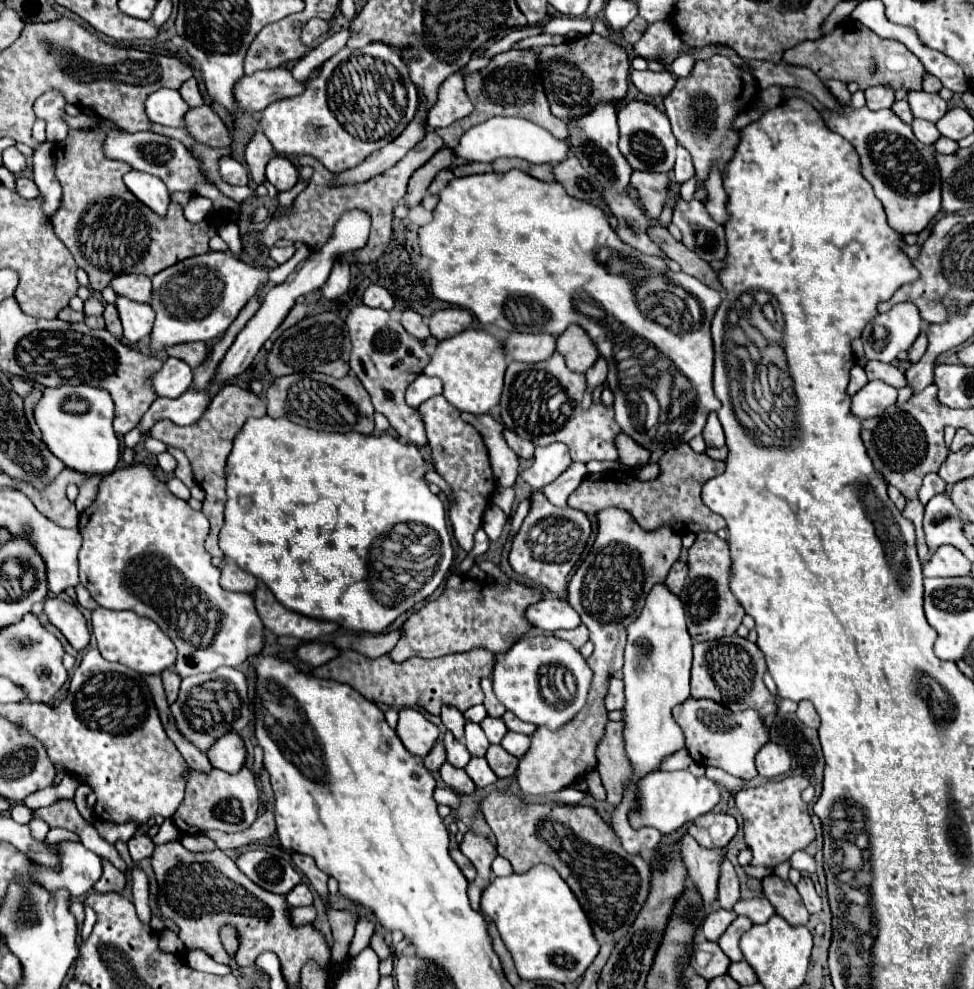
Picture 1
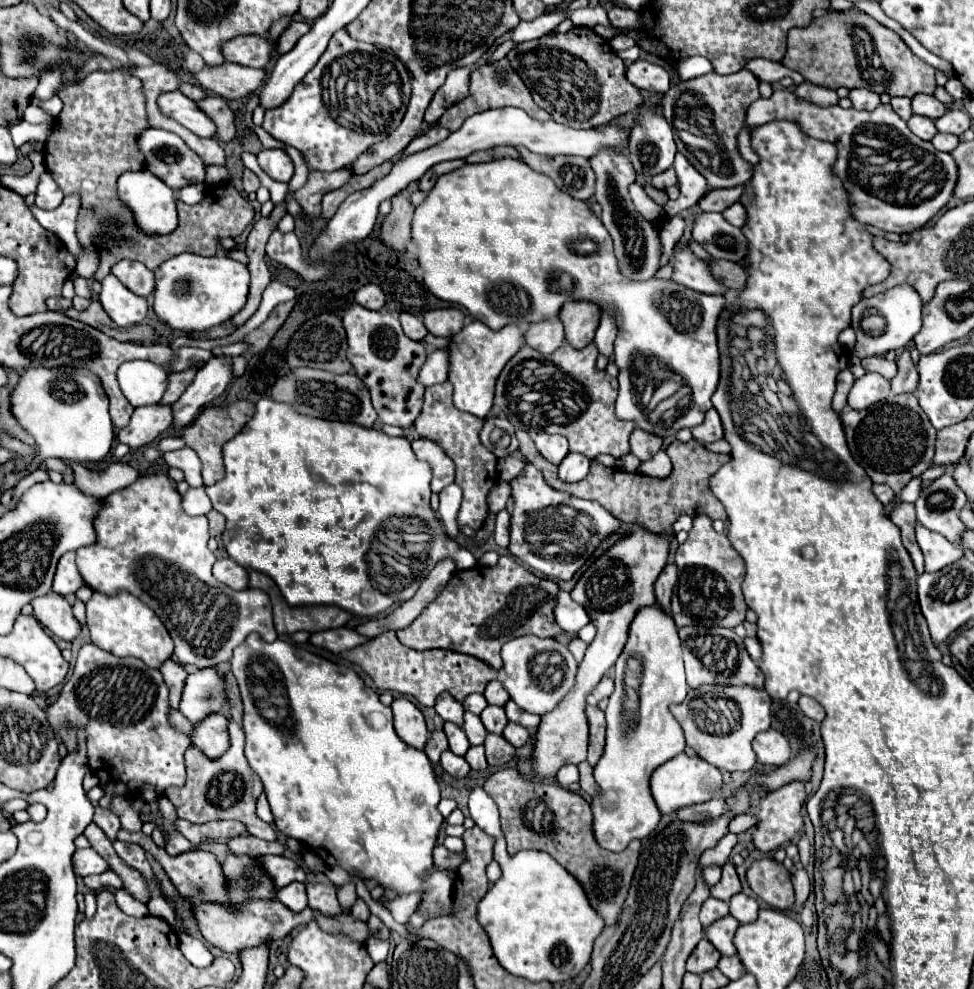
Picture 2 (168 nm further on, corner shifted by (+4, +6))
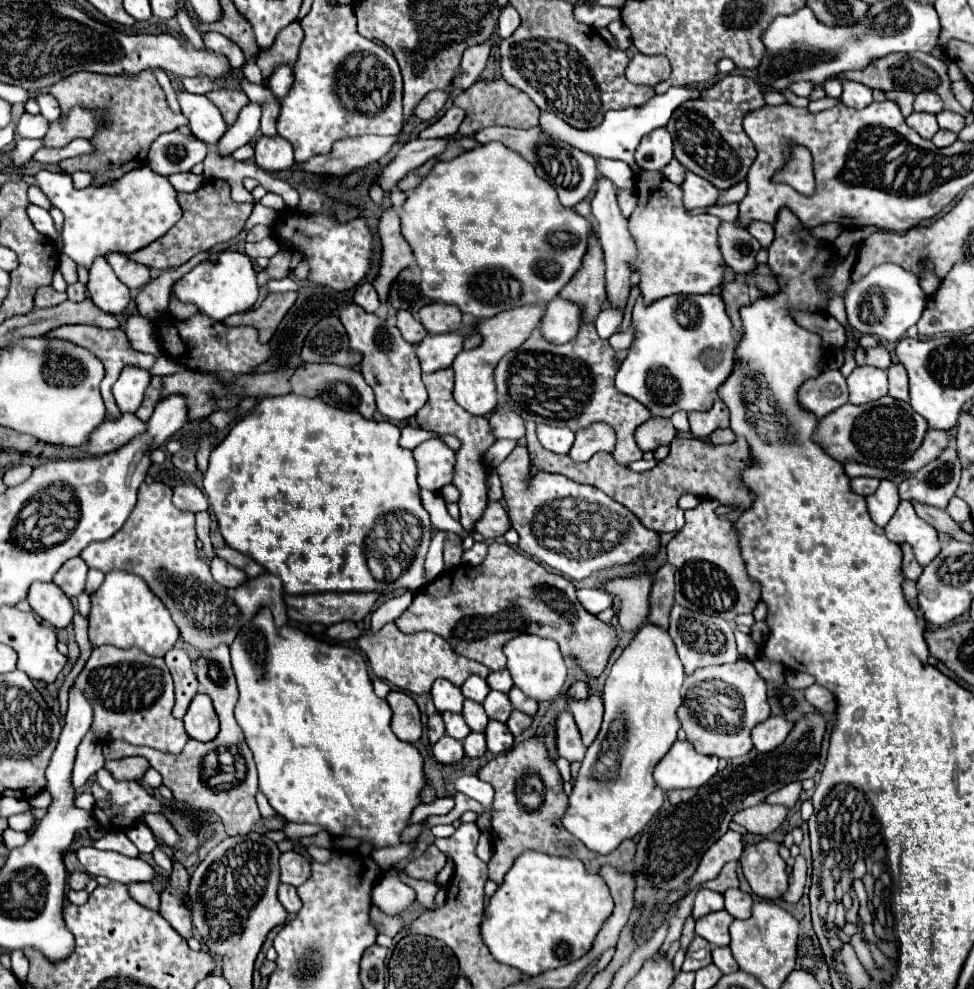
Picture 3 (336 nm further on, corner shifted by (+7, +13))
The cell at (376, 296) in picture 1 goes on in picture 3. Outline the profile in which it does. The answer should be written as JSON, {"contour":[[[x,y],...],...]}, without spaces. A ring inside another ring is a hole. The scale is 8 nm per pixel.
{"contour":[[[360,283],[354,291],[354,303],[358,303],[360,307],[364,307],[366,311],[374,313],[380,307],[380,299],[376,289],[372,287],[372,283]]]}

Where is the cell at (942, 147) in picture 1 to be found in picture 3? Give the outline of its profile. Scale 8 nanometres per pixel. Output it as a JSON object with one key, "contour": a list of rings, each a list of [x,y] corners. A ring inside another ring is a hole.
{"contour":[[[938,131],[934,137],[932,137],[932,143],[936,145],[936,147],[948,147],[948,145],[952,145],[954,141],[956,141],[958,137],[954,135],[954,133],[950,133],[950,131]]]}

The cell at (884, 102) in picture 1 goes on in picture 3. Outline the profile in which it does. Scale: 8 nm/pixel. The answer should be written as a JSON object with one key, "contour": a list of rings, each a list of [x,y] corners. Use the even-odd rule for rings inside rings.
{"contour":[[[848,79],[842,81],[842,87],[844,87],[844,93],[842,93],[840,101],[844,101],[846,107],[862,109],[872,103],[872,89],[870,87],[856,83],[856,81],[848,81]]]}

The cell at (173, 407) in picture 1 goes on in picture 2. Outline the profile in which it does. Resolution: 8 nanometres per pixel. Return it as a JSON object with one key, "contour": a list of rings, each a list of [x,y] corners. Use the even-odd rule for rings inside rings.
{"contour":[[[161,404],[135,408],[131,422],[117,432],[117,440],[127,444],[131,450],[151,444],[171,426],[173,412],[169,408],[171,406],[161,406]]]}

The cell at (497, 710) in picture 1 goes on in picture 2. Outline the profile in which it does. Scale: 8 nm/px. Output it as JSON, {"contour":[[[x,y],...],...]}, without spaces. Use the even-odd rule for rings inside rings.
{"contour":[[[493,680],[487,688],[485,688],[485,698],[489,704],[497,704],[497,706],[505,706],[505,702],[509,700],[509,694],[505,692],[501,680]]]}

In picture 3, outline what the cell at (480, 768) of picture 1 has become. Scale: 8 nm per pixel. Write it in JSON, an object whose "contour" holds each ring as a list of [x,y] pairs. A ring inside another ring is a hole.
{"contour":[[[470,733],[464,739],[464,751],[468,757],[482,757],[486,751],[486,739],[484,733]]]}

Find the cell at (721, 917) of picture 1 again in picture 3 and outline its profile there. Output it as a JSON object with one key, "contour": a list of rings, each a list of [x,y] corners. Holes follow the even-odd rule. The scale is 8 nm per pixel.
{"contour":[[[700,889],[696,893],[692,917],[700,919],[700,917],[704,917],[708,913],[714,913],[714,911],[720,911],[720,909],[724,909],[724,895],[708,891],[708,889]]]}

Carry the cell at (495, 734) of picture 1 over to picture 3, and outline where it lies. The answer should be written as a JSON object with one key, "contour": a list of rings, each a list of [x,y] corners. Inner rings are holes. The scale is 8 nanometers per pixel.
{"contour":[[[490,691],[488,697],[484,699],[482,707],[484,707],[484,711],[490,719],[496,719],[496,721],[502,721],[502,723],[508,719],[508,715],[512,711],[508,695],[500,693],[500,691]]]}

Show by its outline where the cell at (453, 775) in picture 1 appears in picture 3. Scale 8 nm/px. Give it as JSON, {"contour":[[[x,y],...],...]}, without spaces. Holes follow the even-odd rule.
{"contour":[[[444,735],[436,745],[434,745],[434,757],[442,765],[456,765],[464,757],[464,749],[460,741],[454,741],[452,737]]]}

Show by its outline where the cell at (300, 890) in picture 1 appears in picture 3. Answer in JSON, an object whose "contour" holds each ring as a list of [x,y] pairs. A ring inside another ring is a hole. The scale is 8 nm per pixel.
{"contour":[[[282,883],[280,889],[278,889],[278,899],[280,899],[280,903],[284,905],[284,909],[286,909],[288,913],[298,913],[298,909],[302,907],[302,901],[300,901],[298,891],[296,891],[294,885]]]}

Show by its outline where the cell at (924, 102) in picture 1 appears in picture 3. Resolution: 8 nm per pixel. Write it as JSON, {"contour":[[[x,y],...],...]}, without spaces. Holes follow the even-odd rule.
{"contour":[[[934,91],[918,93],[914,99],[914,111],[924,111],[924,113],[940,113],[944,109],[942,99]]]}

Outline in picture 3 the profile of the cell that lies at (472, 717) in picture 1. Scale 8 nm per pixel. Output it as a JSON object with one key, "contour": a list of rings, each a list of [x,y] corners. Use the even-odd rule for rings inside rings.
{"contour":[[[472,675],[460,689],[462,689],[462,695],[464,695],[466,699],[472,699],[472,701],[476,701],[476,703],[482,703],[482,701],[486,699],[486,695],[490,693],[488,683],[486,683],[484,679],[476,677],[476,675]]]}

